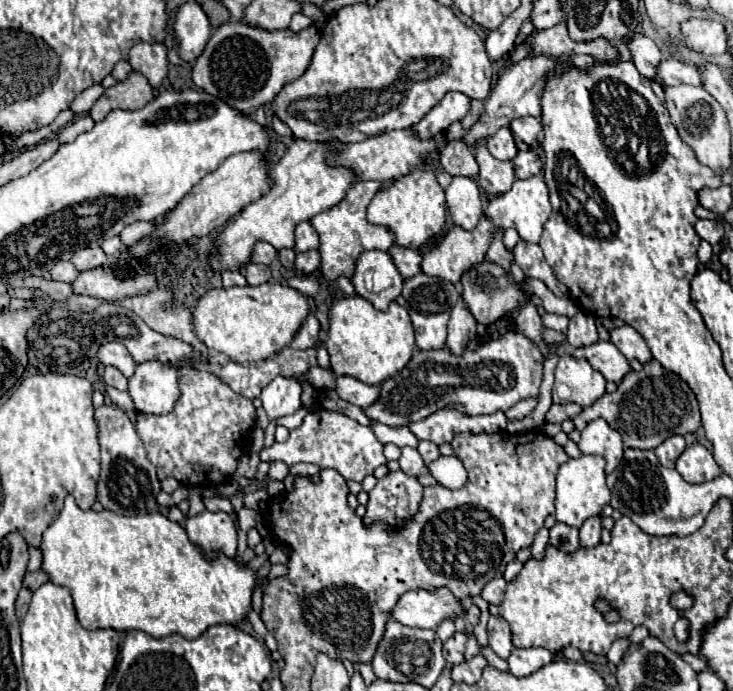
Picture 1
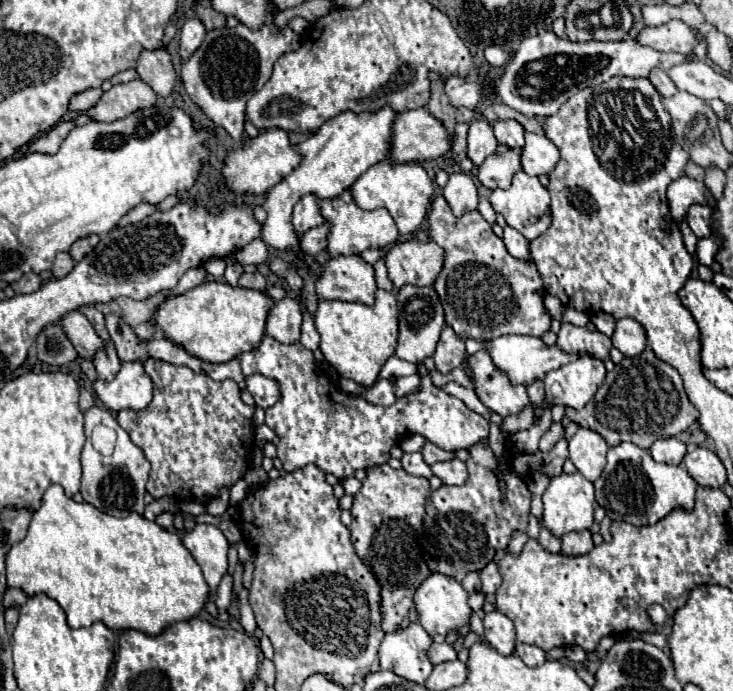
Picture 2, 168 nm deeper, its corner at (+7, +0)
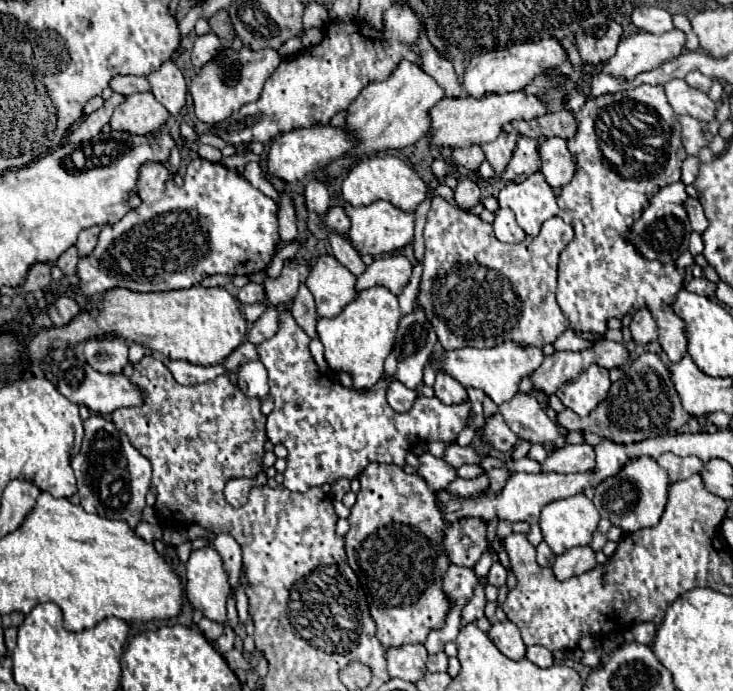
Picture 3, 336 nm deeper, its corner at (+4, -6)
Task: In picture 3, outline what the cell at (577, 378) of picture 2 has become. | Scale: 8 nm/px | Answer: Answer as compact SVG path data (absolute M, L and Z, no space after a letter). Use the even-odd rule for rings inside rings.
M591 364L575 382L563 384L563 388L557 390L557 396L575 414L587 416L607 396L609 386L609 370Z

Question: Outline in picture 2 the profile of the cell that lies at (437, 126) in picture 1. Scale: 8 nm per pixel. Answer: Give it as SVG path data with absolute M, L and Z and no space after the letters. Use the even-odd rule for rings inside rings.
M450 76L446 80L444 92L448 100L452 100L454 108L466 106L466 108L476 108L478 102L482 100L482 82L474 82L468 78L456 78Z

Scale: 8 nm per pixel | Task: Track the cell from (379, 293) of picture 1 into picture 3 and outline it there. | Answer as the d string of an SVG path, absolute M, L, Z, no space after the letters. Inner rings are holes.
M321 256L305 280L315 298L317 314L325 318L339 316L357 296L355 280L357 278L333 256Z

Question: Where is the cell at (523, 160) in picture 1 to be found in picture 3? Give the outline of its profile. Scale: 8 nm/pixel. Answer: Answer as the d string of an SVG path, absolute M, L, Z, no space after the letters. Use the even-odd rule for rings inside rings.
M547 138L539 146L541 156L541 172L549 186L561 188L571 182L575 176L575 154L567 150L567 142L563 138Z

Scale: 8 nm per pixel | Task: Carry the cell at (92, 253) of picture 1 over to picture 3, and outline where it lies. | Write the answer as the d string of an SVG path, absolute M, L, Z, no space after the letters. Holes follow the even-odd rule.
M91 226L87 230L83 230L75 242L79 256L89 256L93 252L93 248L97 246L97 236L101 232L101 226Z

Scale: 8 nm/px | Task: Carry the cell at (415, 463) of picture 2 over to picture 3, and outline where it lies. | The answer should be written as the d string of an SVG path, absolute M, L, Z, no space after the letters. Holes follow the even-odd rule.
M423 454L419 456L419 476L433 488L433 490L443 490L457 478L457 470L453 466L447 466L443 458L435 458L433 454Z

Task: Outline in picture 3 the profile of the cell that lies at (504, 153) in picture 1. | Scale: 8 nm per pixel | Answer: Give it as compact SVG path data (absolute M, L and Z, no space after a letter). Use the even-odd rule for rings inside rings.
M473 144L471 148L453 148L451 150L451 162L461 164L467 170L477 170L483 160L485 160L485 156L477 144Z

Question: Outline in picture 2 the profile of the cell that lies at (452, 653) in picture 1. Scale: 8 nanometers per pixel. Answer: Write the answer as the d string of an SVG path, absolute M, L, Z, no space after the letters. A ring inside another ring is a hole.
M442 642L442 644L432 644L430 650L428 650L428 656L430 656L430 662L432 664L440 664L440 662L448 662L448 660L456 660L456 650Z

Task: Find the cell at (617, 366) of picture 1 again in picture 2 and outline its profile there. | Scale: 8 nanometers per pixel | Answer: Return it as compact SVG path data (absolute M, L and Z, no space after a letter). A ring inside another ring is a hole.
M500 336L500 338L488 342L488 352L490 352L494 364L510 376L512 384L530 384L530 382L534 382L534 378L544 378L546 372L556 370L562 364L568 364L582 356L590 356L586 352L570 354L558 346L546 346L540 338L534 338L534 336Z

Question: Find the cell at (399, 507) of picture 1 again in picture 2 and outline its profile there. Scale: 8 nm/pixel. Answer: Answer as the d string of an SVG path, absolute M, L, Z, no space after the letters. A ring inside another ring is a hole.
M388 464L368 468L366 472L366 480L354 496L350 534L356 552L378 574L382 586L382 628L384 632L394 632L416 622L412 594L430 576L430 570L420 556L420 548L414 544L422 528L424 502L430 490L426 478L406 474L402 468L394 470Z

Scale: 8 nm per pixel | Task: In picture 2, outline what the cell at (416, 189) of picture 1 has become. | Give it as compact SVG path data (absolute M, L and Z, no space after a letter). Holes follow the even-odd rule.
M382 160L368 168L352 186L352 196L356 204L362 210L376 210L376 208L386 208L390 216L394 218L398 232L400 234L412 234L420 228L428 214L428 206L432 204L434 198L434 182L426 174L426 170L420 164L398 164L392 166L390 162Z

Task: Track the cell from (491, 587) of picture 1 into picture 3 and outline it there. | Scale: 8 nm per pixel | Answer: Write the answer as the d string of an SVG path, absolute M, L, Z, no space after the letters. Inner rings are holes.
M493 562L491 570L489 570L489 574L487 574L489 584L493 584L493 586L499 588L499 586L505 584L505 578L507 578L507 570L501 566L501 562Z

